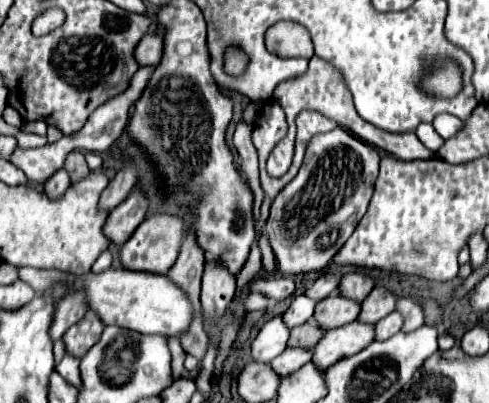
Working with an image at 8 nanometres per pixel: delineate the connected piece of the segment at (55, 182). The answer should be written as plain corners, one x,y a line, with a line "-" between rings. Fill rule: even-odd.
59,169
59,171
45,183
43,191
45,191
45,195
47,195
49,199
59,199
59,197
67,191
67,187
69,187
69,175
65,173
65,169

